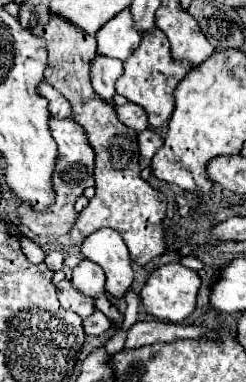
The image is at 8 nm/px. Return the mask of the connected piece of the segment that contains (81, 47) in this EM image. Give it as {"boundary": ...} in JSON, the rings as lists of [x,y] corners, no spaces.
{"boundary":[[[51,16],[45,26],[37,24],[37,20],[31,20],[31,30],[35,36],[45,38],[47,44],[47,70],[45,80],[57,88],[71,104],[73,118],[79,122],[89,142],[95,150],[95,198],[89,200],[89,206],[79,214],[73,230],[71,230],[71,244],[79,248],[83,240],[99,230],[99,228],[113,228],[117,230],[131,254],[131,260],[139,266],[145,266],[149,260],[161,256],[165,252],[165,230],[163,230],[163,218],[167,200],[165,196],[151,188],[141,176],[139,176],[139,152],[137,152],[137,132],[133,128],[127,128],[119,122],[115,114],[113,104],[105,104],[91,86],[91,62],[95,60],[95,36],[89,36],[87,32],[81,32],[81,28],[73,28],[67,20],[61,20],[61,16]]]}

